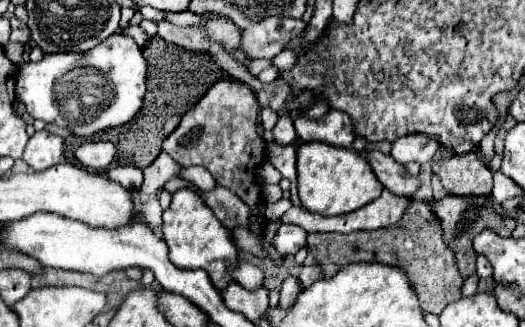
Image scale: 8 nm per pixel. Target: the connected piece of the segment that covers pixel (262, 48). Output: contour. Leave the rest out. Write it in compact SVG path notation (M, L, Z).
M264 17L256 25L242 31L244 51L254 59L274 59L292 39L302 35L306 23L290 17Z

